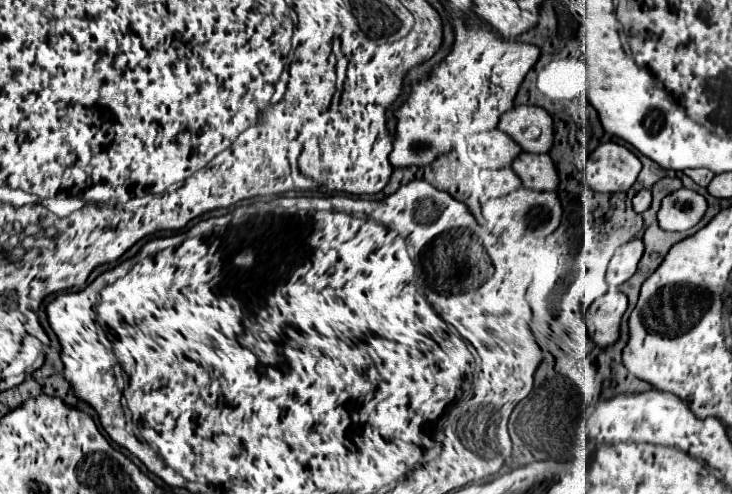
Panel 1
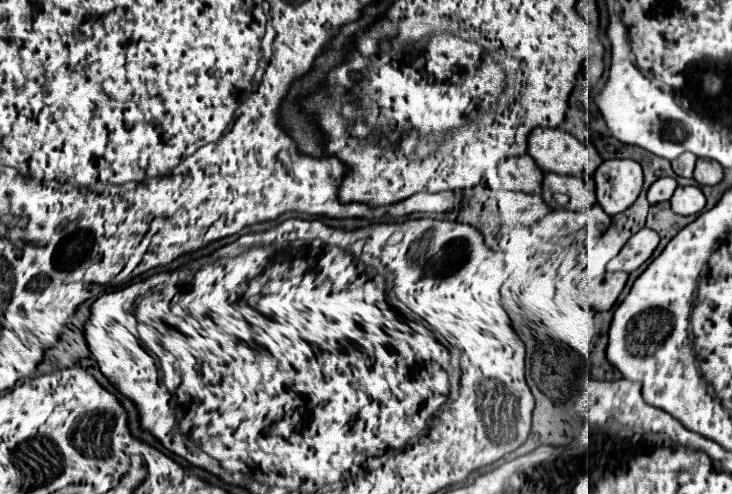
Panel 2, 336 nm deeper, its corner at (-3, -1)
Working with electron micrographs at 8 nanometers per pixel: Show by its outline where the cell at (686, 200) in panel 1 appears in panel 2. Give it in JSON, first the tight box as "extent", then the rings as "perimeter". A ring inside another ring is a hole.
{"extent":[671,186,705,216],"perimeter":[[[677,186],[671,196],[671,210],[679,216],[691,216],[701,212],[705,206],[705,196],[697,186]]]}

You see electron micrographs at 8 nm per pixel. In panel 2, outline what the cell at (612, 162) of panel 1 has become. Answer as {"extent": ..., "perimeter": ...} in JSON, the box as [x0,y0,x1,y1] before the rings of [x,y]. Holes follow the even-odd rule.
{"extent":[593,160,643,216],"perimeter":[[[605,160],[593,179],[597,202],[609,216],[627,210],[643,186],[643,172],[635,160]]]}

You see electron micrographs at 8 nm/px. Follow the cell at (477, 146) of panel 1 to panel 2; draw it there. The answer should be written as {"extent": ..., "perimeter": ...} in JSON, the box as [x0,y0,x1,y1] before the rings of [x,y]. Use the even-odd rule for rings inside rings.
{"extent":[497,154,543,194],"perimeter":[[[529,154],[509,156],[501,160],[497,164],[497,172],[505,190],[521,190],[521,192],[539,194],[543,172],[539,170],[539,166]]]}

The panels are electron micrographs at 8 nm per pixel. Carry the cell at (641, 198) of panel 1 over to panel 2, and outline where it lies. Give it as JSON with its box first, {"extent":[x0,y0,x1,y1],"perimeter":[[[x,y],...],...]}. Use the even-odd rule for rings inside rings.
{"extent":[647,178,677,204],"perimeter":[[[659,178],[657,182],[651,184],[649,192],[647,192],[647,200],[649,204],[659,204],[659,202],[665,202],[673,196],[677,188],[677,182],[673,178]]]}

